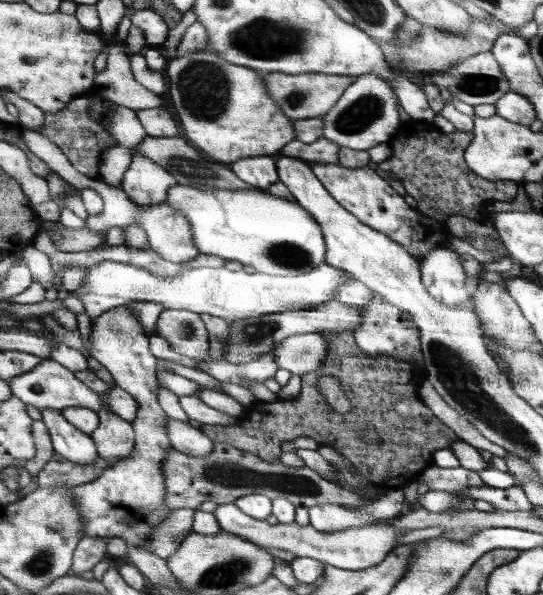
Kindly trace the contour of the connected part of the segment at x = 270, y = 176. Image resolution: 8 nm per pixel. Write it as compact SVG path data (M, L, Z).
M276 156L246 157L231 163L229 166L244 182L266 190L270 185L279 181L277 159Z

